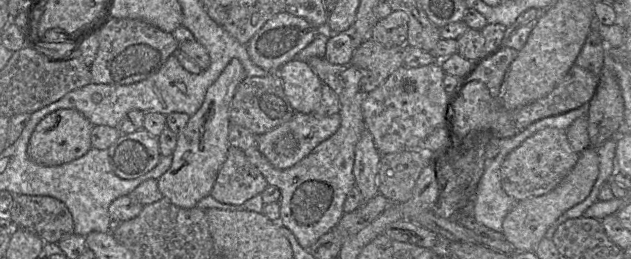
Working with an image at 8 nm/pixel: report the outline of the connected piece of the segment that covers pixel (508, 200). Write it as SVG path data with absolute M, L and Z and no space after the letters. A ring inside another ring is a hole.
M499 153L494 159L486 160L485 170L469 201L476 222L499 233L502 233L505 217L518 203L506 194L501 185L504 158Z

